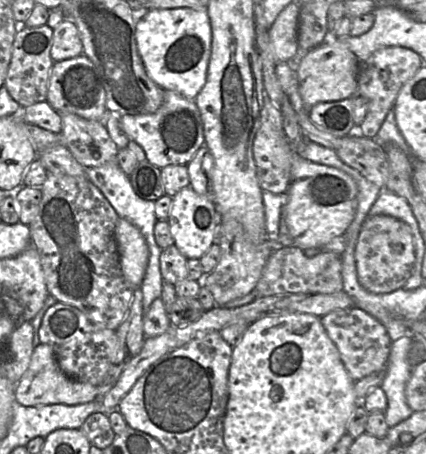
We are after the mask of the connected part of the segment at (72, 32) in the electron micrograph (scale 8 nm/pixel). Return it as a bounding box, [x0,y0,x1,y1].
[51,19,83,62]

